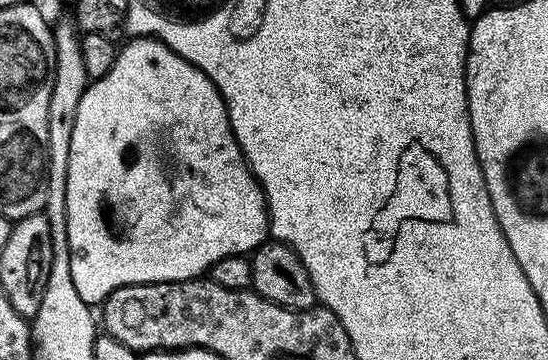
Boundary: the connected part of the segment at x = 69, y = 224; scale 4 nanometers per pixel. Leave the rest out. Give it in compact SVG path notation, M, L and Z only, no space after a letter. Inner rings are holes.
M133 37L119 46L114 67L106 75L95 78L82 95L74 119L74 135L70 135L70 159L66 175L66 231L70 251L70 278L79 298L91 307L99 306L118 287L153 285L159 281L191 281L200 279L211 270L218 259L251 254L269 240L268 204L252 168L244 159L244 152L230 127L224 97L214 83L198 67L175 53L159 37Z

